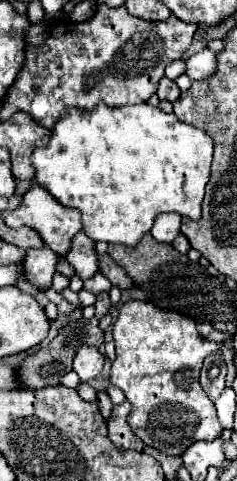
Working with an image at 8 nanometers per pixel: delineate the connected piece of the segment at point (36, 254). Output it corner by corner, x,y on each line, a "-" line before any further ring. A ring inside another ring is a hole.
47,246
41,250
27,250
27,280
39,288
39,290
47,290
51,288
51,278
55,274
55,266
59,262
61,256
57,256
55,252
51,252

